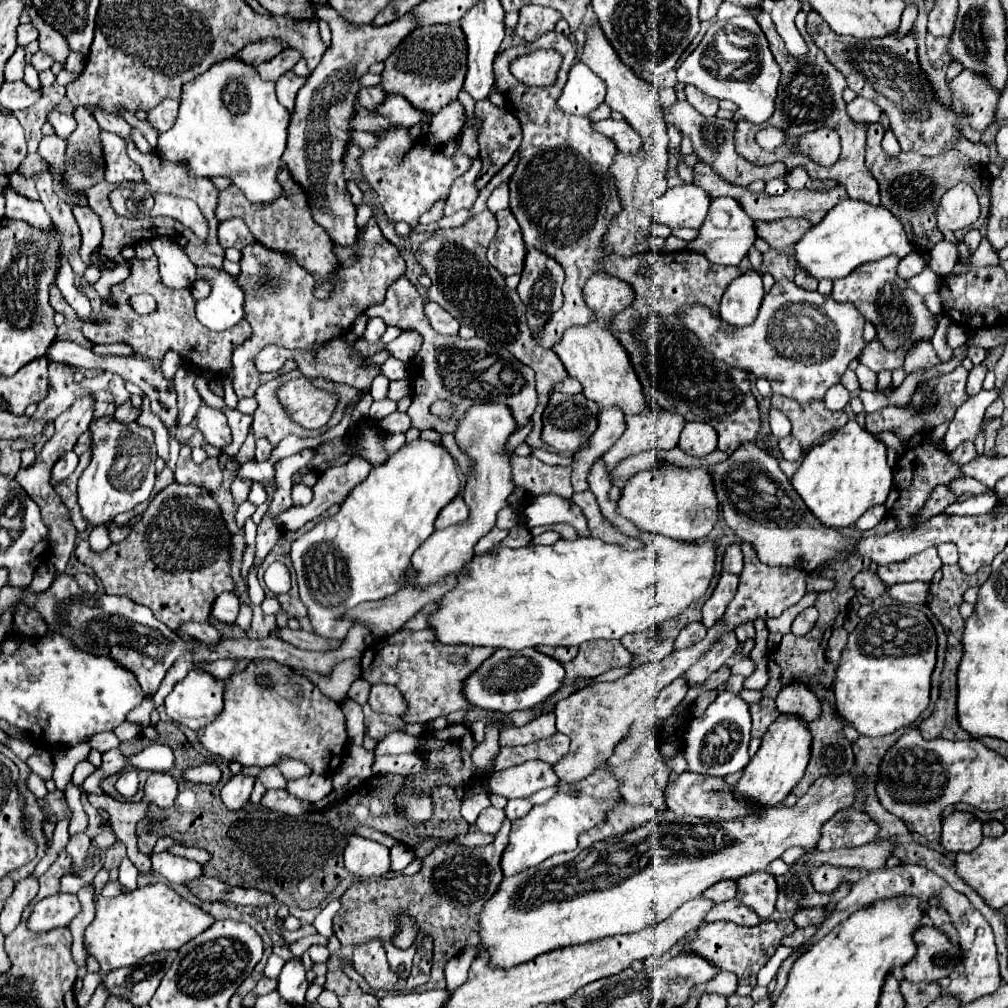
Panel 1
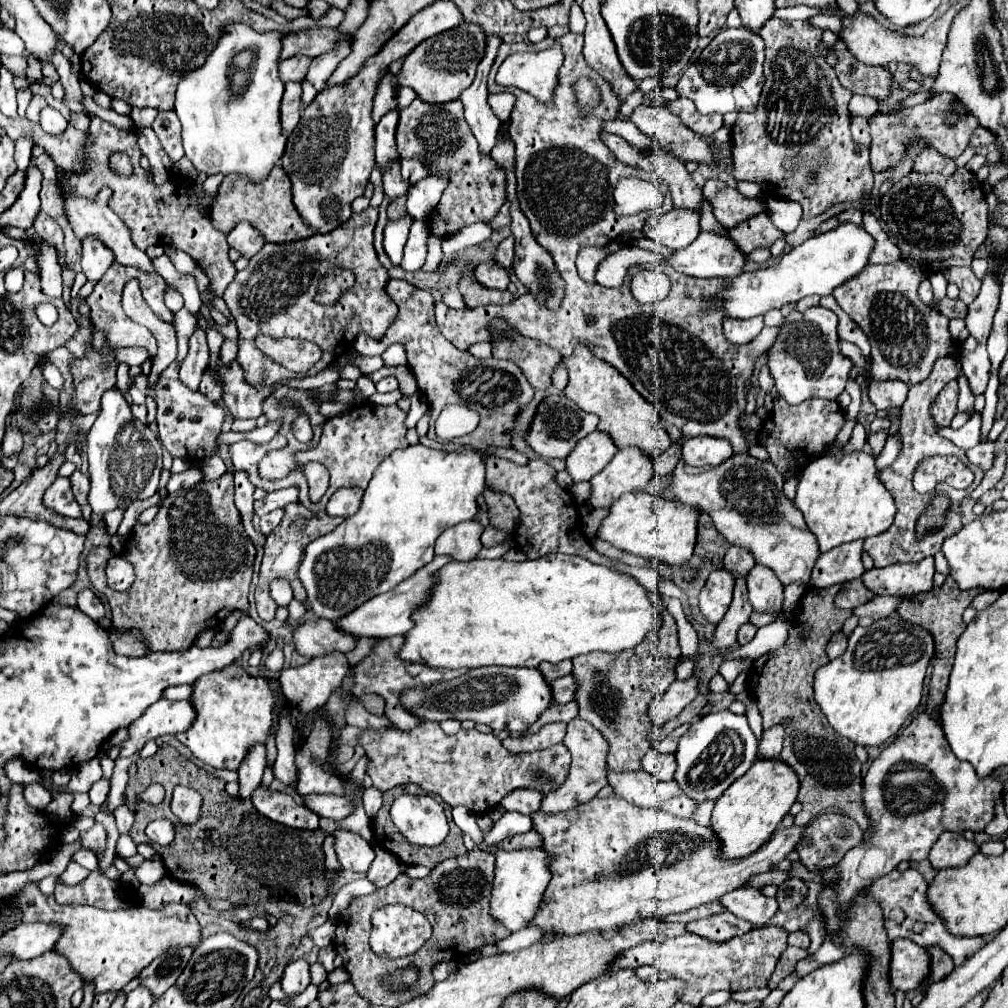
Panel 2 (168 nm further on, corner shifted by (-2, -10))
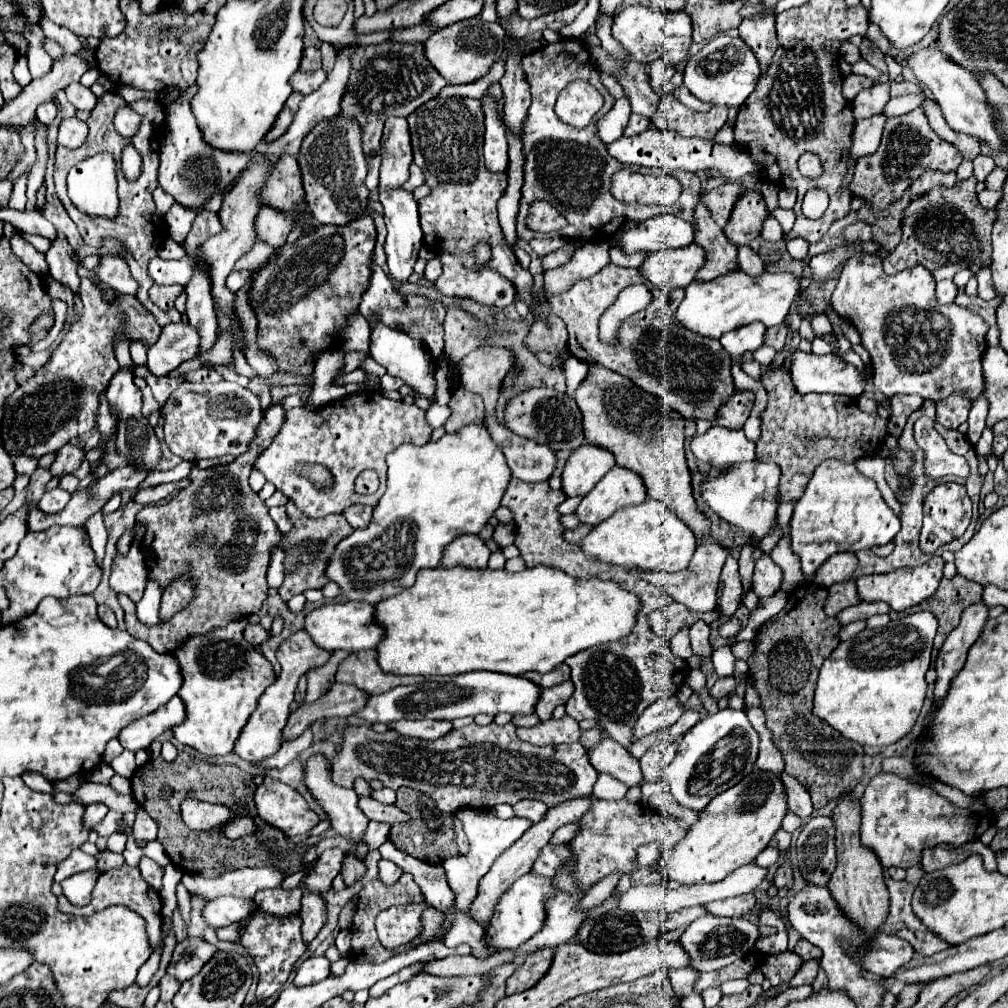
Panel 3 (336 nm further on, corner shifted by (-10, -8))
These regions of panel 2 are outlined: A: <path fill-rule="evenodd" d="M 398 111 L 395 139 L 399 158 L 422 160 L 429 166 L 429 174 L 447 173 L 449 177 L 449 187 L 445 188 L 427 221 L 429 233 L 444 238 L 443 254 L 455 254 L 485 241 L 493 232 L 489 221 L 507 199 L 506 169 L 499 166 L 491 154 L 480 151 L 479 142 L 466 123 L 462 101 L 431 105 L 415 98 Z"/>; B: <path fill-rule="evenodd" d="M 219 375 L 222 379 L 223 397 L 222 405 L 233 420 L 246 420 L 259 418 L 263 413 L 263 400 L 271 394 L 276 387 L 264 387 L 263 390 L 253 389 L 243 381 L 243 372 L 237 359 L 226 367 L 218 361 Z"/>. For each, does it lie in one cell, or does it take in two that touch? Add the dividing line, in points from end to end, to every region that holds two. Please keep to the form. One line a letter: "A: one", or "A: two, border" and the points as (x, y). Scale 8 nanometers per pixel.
A: two, border (488, 222), (477, 221), (466, 224), (455, 234), (447, 235), (444, 238)
B: one

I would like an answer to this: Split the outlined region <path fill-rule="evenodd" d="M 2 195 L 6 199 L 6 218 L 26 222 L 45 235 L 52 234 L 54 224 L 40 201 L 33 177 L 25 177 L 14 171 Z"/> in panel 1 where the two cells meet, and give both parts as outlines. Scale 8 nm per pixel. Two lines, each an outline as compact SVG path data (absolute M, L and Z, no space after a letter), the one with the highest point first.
M14 171L10 177L11 187L17 194L29 198L30 200L40 201L40 196L35 188L33 177L25 177Z
M11 185L4 187L2 195L6 199L6 218L26 222L45 235L52 234L54 224L48 212L46 212L42 201L30 200L17 194Z

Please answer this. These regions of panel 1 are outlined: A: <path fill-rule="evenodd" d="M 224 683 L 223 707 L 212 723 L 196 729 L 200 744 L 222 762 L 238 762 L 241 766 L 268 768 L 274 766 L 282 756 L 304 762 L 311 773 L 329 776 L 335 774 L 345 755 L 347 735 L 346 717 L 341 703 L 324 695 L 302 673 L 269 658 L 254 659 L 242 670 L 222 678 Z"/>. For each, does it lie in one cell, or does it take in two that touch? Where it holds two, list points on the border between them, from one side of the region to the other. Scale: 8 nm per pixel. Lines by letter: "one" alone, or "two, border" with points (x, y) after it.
A: one

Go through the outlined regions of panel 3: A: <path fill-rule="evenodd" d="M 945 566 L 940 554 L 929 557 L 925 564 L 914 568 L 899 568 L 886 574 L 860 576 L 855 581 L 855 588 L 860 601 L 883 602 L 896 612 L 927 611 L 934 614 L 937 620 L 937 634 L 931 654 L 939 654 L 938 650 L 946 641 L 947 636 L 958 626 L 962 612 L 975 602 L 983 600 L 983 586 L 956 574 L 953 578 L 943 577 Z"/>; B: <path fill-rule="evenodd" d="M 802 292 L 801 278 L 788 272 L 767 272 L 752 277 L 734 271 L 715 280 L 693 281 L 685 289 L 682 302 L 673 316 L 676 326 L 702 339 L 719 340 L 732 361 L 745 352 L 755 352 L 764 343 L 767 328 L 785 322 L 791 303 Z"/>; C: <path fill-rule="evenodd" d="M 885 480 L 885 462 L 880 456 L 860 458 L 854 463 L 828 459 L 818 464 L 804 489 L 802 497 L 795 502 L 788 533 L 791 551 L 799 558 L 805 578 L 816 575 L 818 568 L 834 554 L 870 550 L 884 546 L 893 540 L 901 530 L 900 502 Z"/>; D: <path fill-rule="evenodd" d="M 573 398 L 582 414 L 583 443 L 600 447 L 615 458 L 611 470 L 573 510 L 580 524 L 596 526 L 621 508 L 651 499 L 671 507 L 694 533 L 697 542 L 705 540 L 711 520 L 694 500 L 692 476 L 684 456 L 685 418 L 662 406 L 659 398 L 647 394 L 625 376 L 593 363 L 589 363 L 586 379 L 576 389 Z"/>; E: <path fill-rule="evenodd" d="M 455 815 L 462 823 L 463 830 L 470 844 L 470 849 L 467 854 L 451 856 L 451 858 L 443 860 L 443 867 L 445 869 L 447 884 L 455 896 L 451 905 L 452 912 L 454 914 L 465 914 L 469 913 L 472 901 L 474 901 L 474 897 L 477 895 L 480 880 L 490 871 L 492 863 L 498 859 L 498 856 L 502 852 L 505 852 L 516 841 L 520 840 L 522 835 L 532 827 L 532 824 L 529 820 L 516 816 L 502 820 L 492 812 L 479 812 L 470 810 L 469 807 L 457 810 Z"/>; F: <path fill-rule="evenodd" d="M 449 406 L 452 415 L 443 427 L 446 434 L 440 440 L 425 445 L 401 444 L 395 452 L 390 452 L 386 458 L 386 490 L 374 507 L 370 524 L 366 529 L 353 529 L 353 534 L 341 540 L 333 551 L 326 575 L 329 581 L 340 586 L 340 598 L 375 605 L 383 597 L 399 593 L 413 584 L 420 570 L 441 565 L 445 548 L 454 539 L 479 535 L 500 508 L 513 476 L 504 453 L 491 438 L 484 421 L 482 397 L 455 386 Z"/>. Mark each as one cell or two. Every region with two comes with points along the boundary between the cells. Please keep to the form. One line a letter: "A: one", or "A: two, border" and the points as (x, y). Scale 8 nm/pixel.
A: two, border (942, 576), (933, 593), (918, 603), (914, 609)
B: two, border (765, 329), (760, 322), (755, 321), (726, 331), (719, 339)
C: two, border (854, 463), (860, 471), (873, 480), (883, 500), (900, 518)
D: two, border (615, 465), (617, 464), (632, 471), (641, 480), (645, 487), (647, 498)
E: one
F: two, border (483, 420), (470, 422), (457, 430), (446, 433)

